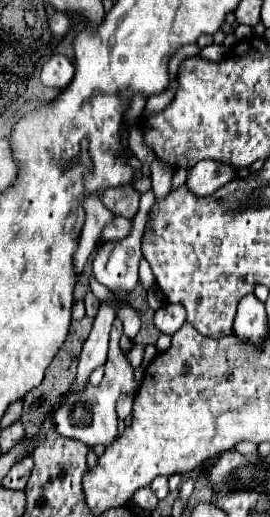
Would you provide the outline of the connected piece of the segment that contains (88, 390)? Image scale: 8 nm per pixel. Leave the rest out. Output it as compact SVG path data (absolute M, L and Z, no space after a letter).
M116 319L110 332L104 379L100 385L88 383L88 387L84 387L84 391L80 391L80 395L72 395L72 399L64 399L64 403L60 403L60 411L56 411L56 431L60 435L82 441L86 445L102 443L106 447L118 437L116 399L120 395L132 395L134 393L134 371L128 365L128 359L122 355L122 349L118 345L120 335L122 335L122 321Z

